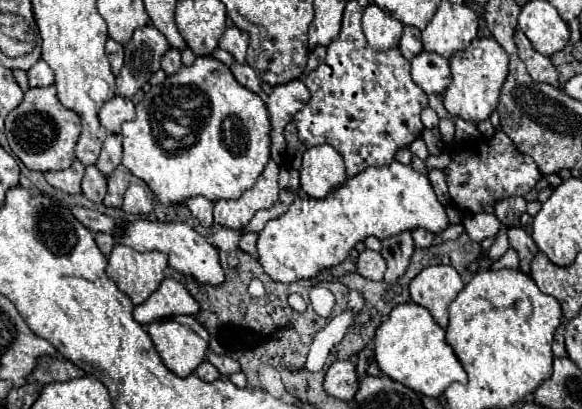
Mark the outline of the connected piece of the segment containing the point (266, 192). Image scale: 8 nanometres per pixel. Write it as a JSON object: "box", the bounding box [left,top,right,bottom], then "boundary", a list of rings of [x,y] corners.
{"box":[214,159,278,231],"boundary":[[[270,159],[256,185],[244,191],[236,201],[214,203],[214,223],[242,231],[256,211],[270,209],[278,201],[278,165]]]}

